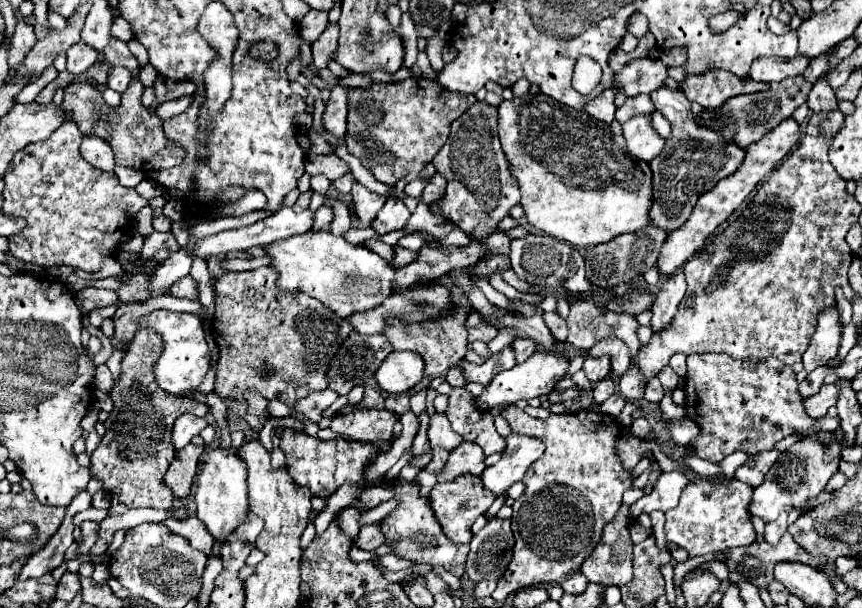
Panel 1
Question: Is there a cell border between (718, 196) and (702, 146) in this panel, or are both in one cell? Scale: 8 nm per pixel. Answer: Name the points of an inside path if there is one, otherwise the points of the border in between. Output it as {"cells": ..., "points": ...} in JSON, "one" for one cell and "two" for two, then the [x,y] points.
{"cells":"two","points":[[687,221],[699,197],[713,189],[713,187],[718,186],[724,178],[735,174],[735,171],[743,164],[746,152]]}

